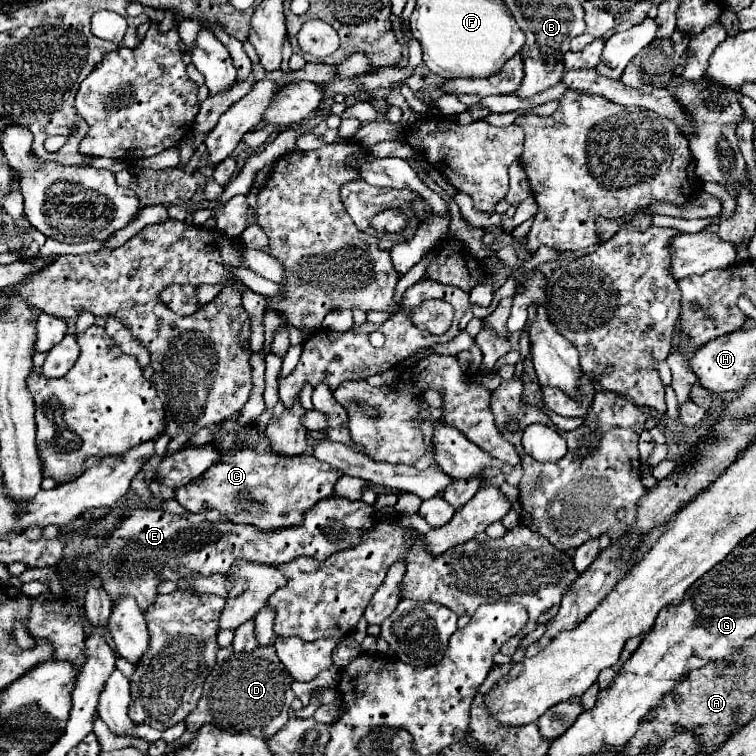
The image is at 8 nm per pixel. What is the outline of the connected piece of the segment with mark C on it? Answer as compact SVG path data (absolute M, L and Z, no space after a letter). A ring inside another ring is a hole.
M239 412L225 418L219 424L221 430L215 432L213 440L209 442L221 452L219 462L189 486L181 486L175 490L175 500L183 508L187 508L189 512L219 510L223 518L233 524L251 524L259 530L271 532L299 526L303 514L309 508L313 508L323 498L335 496L335 482L343 474L313 456L313 446L321 442L321 438L327 438L325 430L309 432L309 446L303 454L283 458L273 448L269 448L271 442L265 438L265 434L259 434L255 424L239 426L237 418Z

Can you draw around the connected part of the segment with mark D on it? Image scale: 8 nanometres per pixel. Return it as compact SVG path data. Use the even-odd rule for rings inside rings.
M259 646L253 652L231 654L211 670L203 686L203 696L197 708L185 718L185 726L189 732L195 732L203 724L213 724L229 732L271 738L289 720L291 702L295 698L291 684L293 678L277 658L273 646Z

